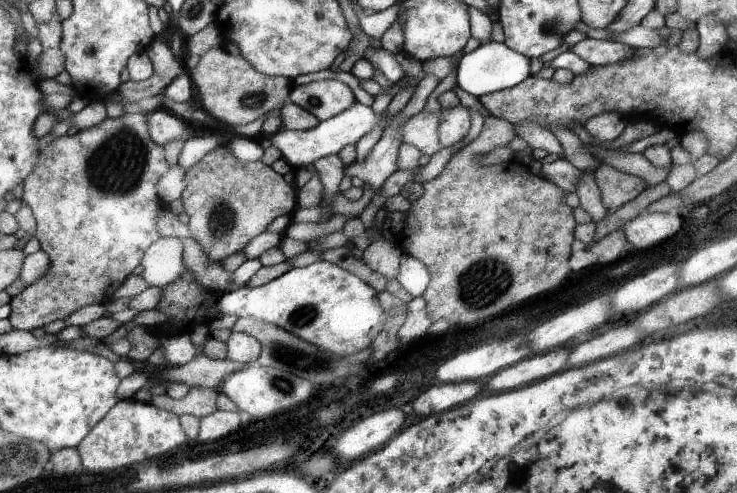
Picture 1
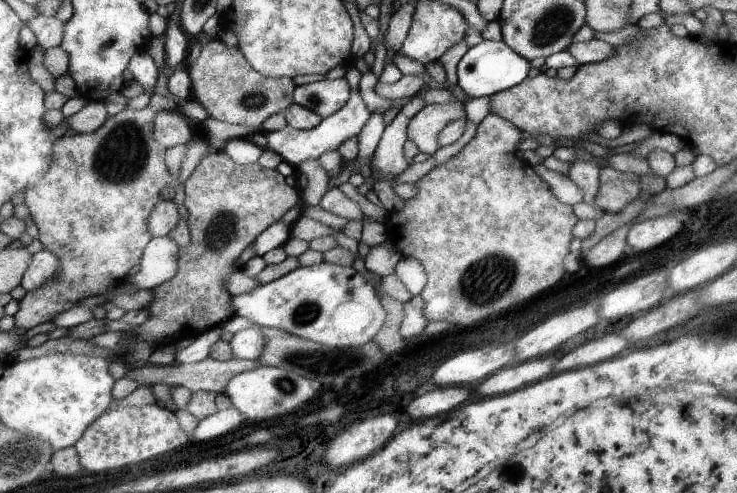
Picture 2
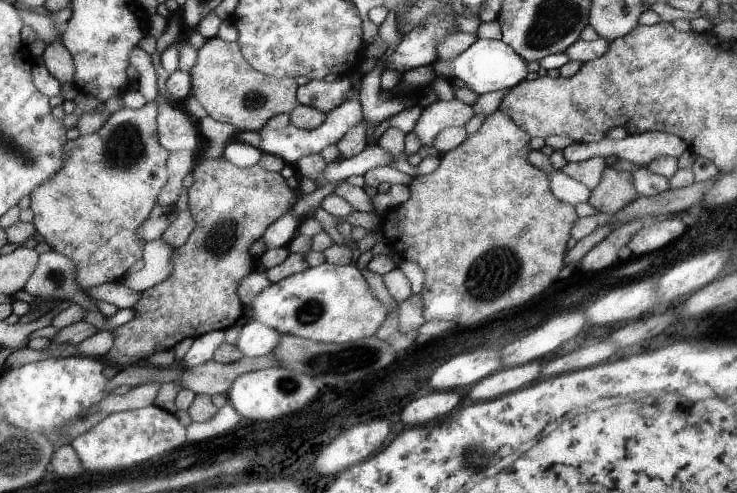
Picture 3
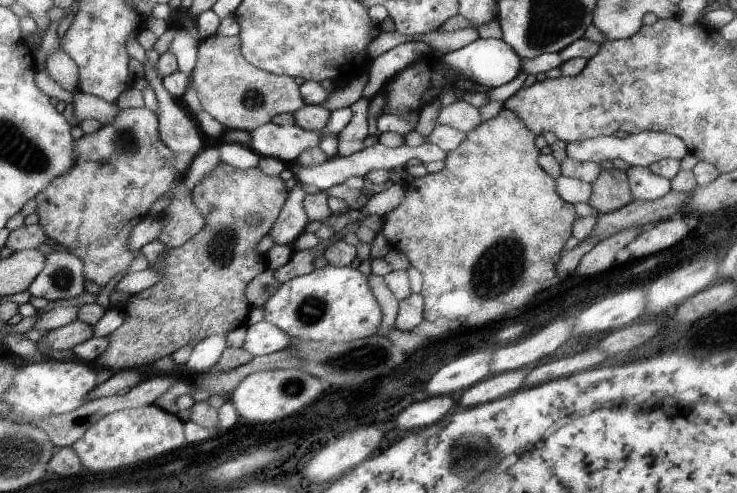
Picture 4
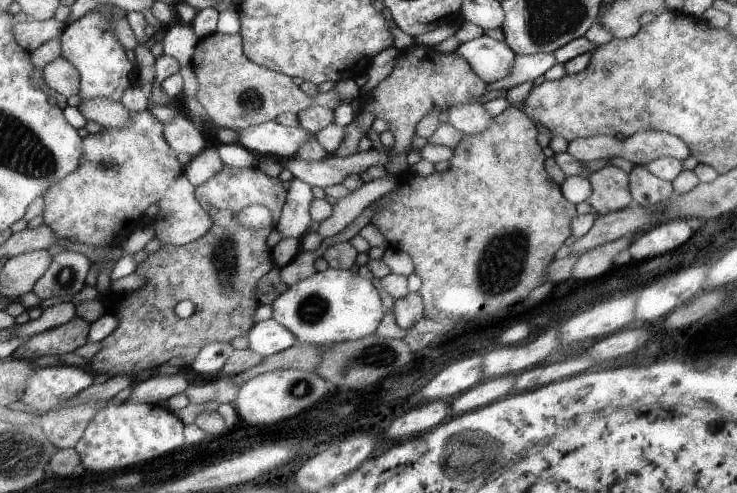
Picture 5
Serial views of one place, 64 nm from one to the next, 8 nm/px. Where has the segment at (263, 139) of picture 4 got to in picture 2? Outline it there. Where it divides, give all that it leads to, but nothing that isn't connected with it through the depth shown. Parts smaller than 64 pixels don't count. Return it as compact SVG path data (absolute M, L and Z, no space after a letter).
M354 66L347 68L347 73L344 77L351 85L352 96L351 100L348 101L348 104L342 110L338 110L338 112L323 118L323 121L318 126L311 129L295 129L286 125L280 130L263 133L266 140L268 140L265 149L273 150L281 156L282 160L293 168L296 168L300 162L304 162L304 160L316 160L324 152L338 150L344 140L358 136L372 114L366 108L366 104L364 104L360 93L358 93L359 80L361 78L358 70Z

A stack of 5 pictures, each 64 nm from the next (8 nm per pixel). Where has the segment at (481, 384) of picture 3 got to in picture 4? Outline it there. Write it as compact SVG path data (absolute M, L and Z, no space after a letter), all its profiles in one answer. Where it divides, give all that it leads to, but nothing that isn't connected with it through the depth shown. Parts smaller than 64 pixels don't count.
M534 365L524 366L522 368L516 368L516 370L510 370L510 372L500 372L500 374L490 375L484 380L472 385L470 390L466 390L458 404L464 406L464 408L470 408L470 406L478 406L478 404L484 404L484 402L490 402L494 398L502 398L506 396L508 392L514 392L520 388L522 380L528 376L528 372L532 370Z

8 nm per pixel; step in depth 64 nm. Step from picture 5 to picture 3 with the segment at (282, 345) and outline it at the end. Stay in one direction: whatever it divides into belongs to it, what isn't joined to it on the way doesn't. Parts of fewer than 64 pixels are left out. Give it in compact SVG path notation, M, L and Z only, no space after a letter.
M251 321L241 327L237 343L234 345L244 357L256 358L261 357L270 352L278 346L282 338L282 333L266 324Z

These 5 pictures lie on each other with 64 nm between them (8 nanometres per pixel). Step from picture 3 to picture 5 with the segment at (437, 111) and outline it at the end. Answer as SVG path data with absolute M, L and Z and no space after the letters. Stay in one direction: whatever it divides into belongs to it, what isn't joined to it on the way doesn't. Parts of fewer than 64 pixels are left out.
M483 104L450 106L441 117L444 122L454 125L465 135L484 132L491 125L492 118Z

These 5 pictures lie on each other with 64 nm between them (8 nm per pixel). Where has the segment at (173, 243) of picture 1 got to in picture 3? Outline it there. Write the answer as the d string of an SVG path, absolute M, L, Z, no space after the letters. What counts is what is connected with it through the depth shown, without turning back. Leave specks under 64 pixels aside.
M162 238L147 242L143 248L144 267L131 276L123 278L124 286L134 292L144 292L172 274L172 253L175 249Z

